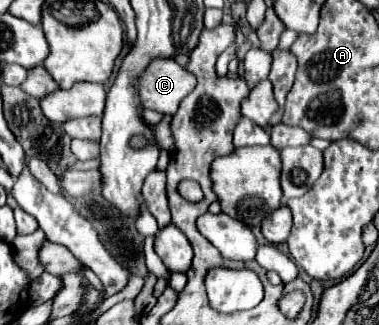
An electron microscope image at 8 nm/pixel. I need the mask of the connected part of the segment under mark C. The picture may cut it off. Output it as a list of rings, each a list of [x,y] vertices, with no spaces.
[[[154,60],[140,80],[140,98],[144,108],[172,116],[194,86],[194,74],[176,64],[176,60]]]

